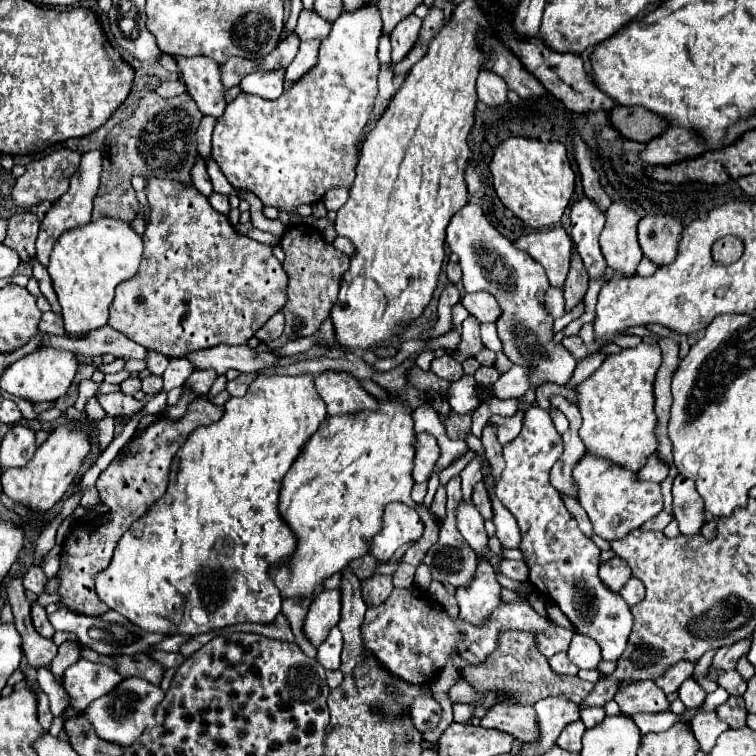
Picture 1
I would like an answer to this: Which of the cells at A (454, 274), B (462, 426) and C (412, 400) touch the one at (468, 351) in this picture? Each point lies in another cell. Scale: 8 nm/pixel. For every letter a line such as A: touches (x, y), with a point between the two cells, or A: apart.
A: apart
B: apart
C: apart

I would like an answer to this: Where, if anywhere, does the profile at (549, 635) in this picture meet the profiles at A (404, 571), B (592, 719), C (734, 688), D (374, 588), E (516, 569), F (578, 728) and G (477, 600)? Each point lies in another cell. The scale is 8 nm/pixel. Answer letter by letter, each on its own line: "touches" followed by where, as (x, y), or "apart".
A: touches (403, 588)
B: apart
C: apart
D: touches (384, 601)
E: apart
F: apart
G: touches (479, 625)

